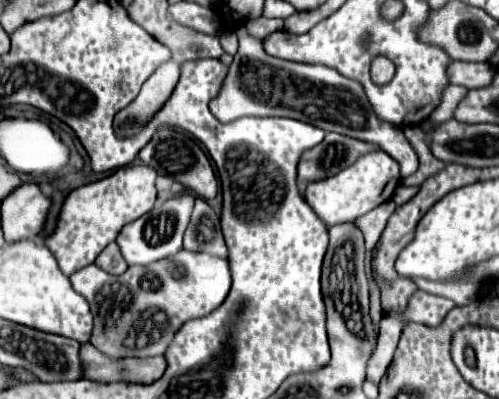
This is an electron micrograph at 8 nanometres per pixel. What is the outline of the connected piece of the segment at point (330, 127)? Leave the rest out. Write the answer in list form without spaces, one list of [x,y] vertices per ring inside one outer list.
[[[246,23],[238,25],[234,33],[238,35],[240,47],[228,69],[224,89],[216,99],[212,99],[210,105],[210,111],[216,115],[218,121],[228,123],[244,115],[298,119],[316,125],[324,131],[334,131],[340,135],[348,135],[378,145],[400,163],[402,177],[416,173],[418,169],[416,151],[412,149],[401,128],[374,117],[372,107],[368,105],[368,99],[360,83],[340,75],[336,69],[326,65],[292,63],[292,61],[270,57],[264,51],[262,39],[252,37],[248,33]]]

